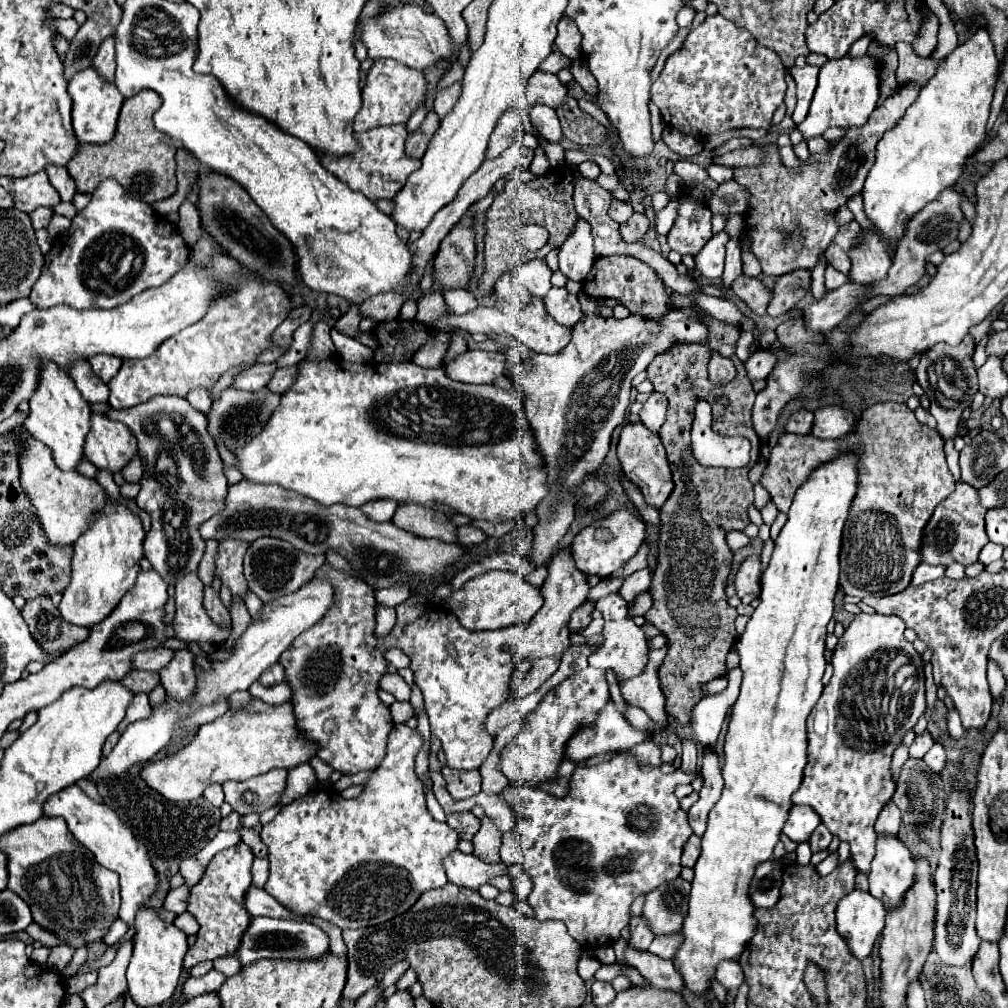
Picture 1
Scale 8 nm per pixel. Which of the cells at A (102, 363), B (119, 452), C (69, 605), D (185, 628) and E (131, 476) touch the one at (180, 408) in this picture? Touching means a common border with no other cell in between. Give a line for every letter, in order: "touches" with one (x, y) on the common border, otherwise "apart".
A: apart
B: touches (127, 426)
C: touches (142, 545)
D: touches (183, 575)
E: touches (143, 466)

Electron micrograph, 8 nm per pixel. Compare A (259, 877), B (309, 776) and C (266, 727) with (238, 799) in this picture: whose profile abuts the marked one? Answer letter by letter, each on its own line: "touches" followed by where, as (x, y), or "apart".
A: apart
B: touches (285, 787)
C: touches (255, 776)

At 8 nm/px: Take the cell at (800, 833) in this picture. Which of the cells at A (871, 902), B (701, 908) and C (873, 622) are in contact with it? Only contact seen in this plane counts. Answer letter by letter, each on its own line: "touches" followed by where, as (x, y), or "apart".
A: apart
B: touches (786, 818)
C: touches (810, 806)

